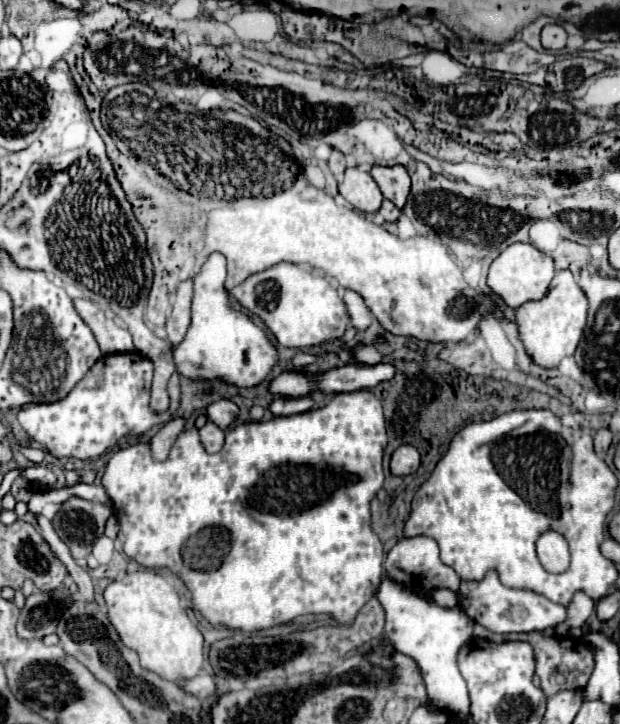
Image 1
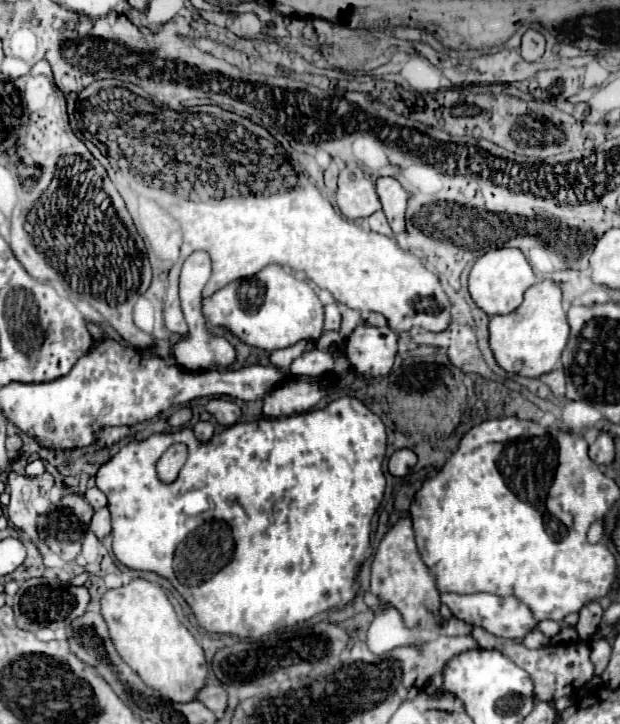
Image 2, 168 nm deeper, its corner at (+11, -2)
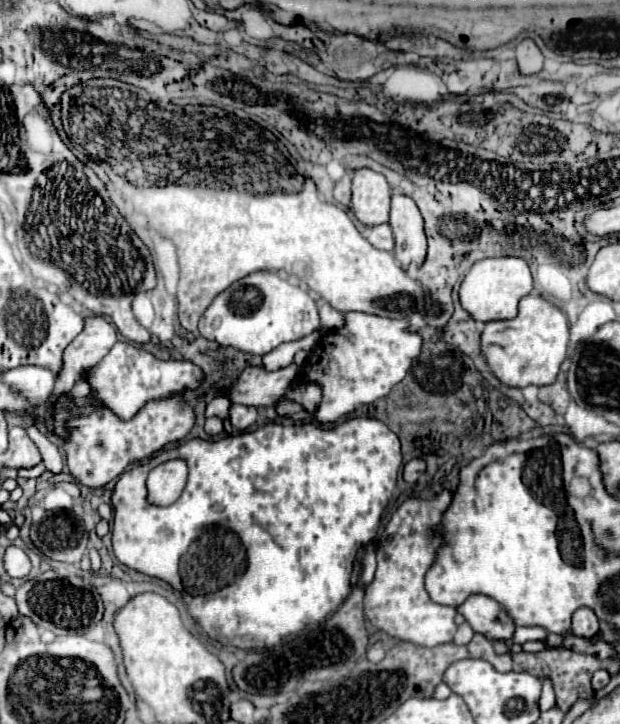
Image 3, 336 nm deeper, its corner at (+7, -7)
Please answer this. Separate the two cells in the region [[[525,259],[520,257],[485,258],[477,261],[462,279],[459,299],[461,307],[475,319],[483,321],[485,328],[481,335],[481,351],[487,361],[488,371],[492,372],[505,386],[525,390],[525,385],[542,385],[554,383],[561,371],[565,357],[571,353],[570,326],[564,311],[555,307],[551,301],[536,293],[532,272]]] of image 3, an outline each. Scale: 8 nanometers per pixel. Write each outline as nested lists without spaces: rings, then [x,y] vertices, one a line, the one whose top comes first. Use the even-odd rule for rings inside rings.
[[[520,257],[485,258],[477,261],[462,279],[459,299],[461,307],[475,319],[487,324],[496,320],[511,320],[518,313],[519,301],[535,293],[532,272]]]
[[[538,293],[529,294],[518,305],[518,313],[511,320],[487,322],[481,335],[481,351],[492,372],[505,386],[525,390],[525,385],[554,383],[565,357],[571,353],[570,326],[564,311]]]

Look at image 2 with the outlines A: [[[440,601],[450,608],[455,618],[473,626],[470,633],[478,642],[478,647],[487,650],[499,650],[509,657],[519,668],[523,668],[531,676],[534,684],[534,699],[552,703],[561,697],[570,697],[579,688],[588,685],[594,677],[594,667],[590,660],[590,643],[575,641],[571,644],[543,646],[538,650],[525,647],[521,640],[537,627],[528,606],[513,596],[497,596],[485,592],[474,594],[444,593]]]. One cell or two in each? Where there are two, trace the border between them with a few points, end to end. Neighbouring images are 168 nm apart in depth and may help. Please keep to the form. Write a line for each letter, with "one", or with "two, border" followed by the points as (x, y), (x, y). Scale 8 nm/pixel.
A: two, border (474, 627), (480, 626), (495, 635), (520, 641)

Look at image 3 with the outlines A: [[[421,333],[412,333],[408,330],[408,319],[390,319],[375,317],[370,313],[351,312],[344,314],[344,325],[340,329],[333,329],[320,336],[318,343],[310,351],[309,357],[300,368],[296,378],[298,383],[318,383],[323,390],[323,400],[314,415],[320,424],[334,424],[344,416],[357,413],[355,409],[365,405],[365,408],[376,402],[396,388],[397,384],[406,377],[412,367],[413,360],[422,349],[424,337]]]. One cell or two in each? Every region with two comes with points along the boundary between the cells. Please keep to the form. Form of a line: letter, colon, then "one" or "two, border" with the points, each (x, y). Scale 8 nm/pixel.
A: one

